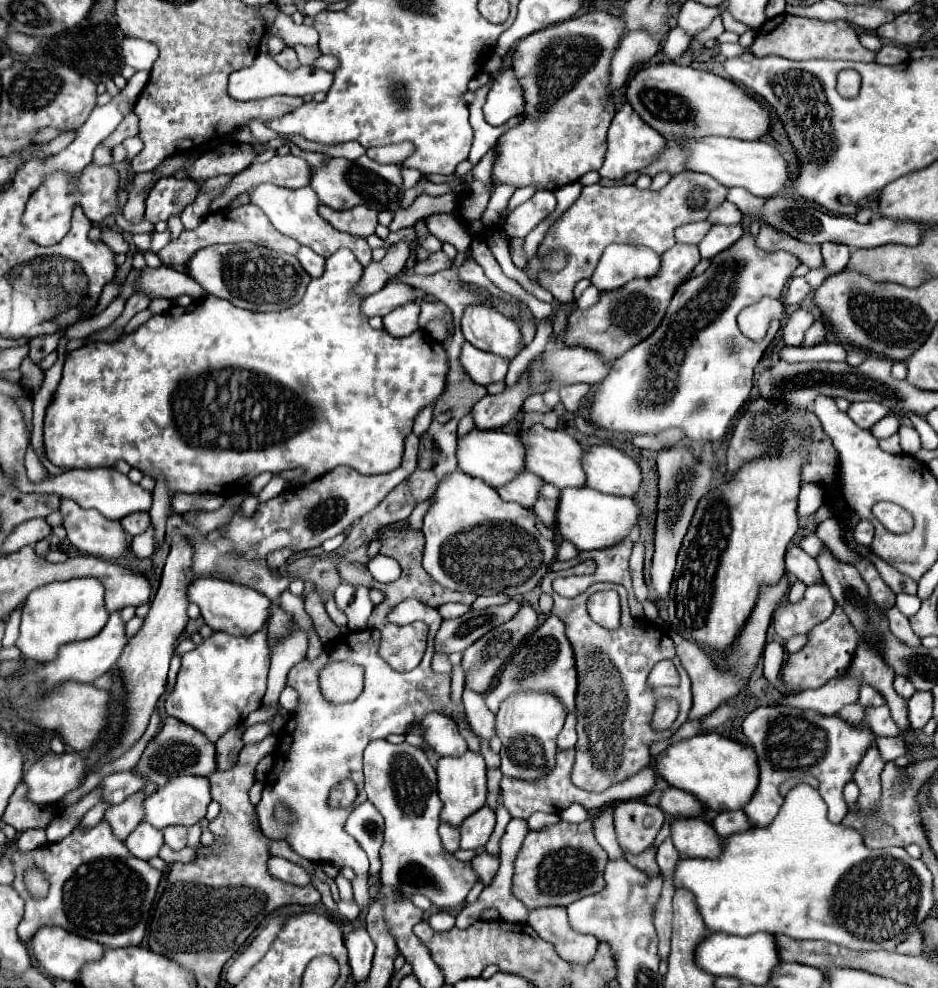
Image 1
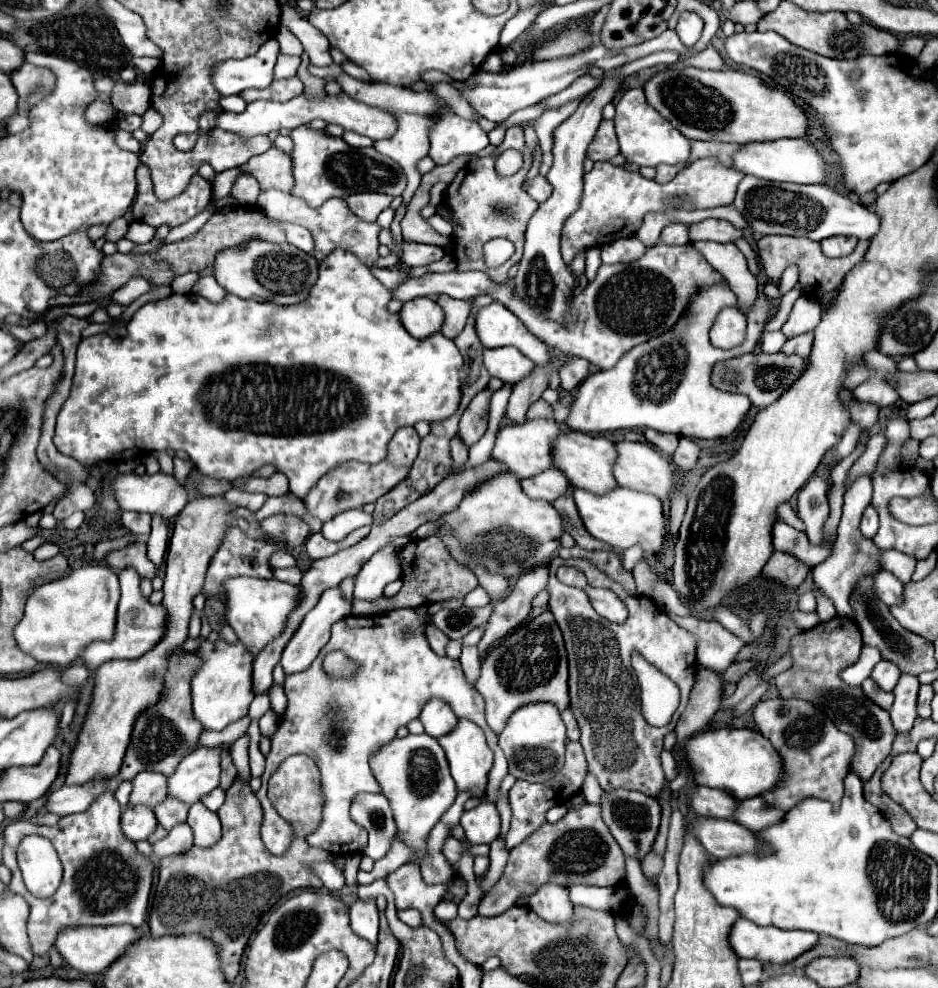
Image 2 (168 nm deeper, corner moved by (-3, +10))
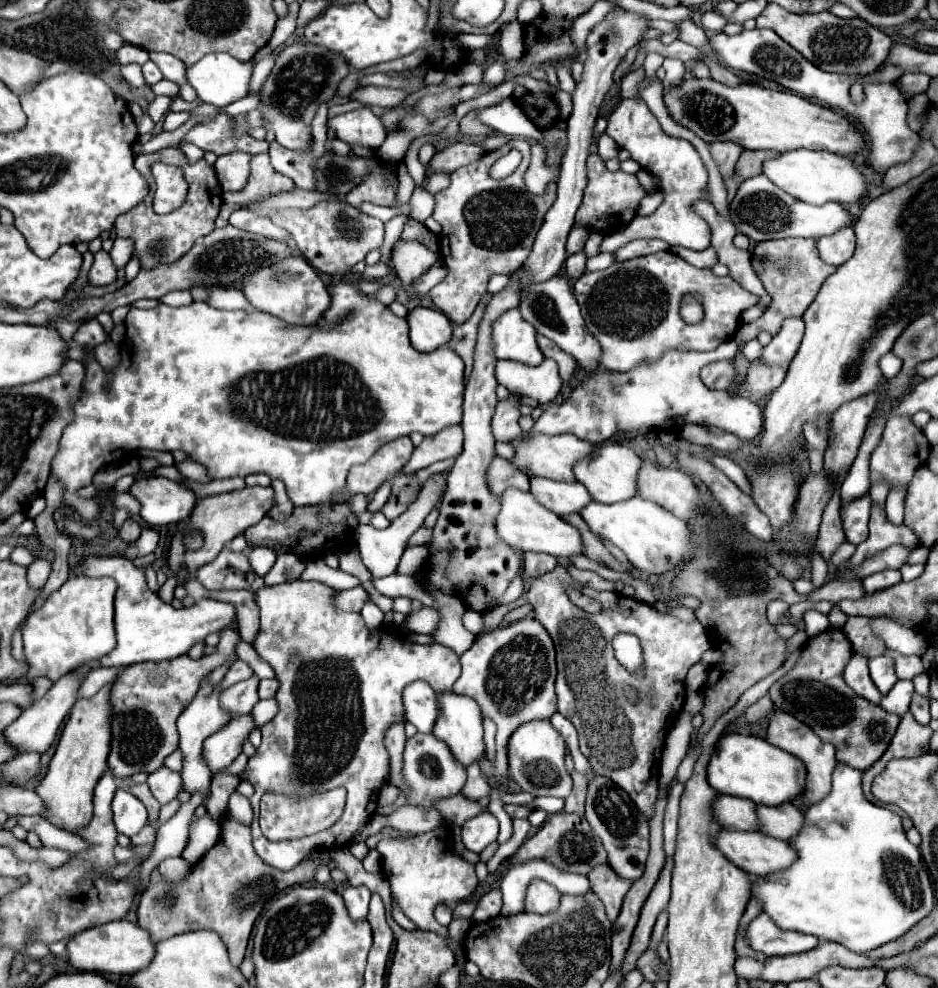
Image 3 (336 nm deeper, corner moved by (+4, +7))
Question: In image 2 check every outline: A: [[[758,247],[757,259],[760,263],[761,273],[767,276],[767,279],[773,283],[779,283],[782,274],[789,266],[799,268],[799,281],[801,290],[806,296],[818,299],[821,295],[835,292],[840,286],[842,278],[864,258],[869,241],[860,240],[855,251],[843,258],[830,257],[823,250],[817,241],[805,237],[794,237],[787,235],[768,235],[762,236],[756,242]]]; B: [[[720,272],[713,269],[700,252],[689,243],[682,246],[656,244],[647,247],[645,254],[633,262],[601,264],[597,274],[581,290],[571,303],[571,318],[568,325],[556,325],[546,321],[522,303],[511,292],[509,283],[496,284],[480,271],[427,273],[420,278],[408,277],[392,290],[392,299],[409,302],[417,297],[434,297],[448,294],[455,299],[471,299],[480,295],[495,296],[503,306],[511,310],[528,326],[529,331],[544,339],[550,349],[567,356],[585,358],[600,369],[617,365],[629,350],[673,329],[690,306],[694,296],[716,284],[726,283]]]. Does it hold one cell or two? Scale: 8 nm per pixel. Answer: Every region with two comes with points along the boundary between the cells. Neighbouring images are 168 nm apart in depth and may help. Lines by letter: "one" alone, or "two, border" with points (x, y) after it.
A: one
B: one

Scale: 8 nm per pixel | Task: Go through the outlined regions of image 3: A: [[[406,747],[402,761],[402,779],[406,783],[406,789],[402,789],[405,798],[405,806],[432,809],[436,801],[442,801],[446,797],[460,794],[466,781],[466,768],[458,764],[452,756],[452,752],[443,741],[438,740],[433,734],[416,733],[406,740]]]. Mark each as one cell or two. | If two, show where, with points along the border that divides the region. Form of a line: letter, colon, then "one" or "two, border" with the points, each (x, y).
A: one

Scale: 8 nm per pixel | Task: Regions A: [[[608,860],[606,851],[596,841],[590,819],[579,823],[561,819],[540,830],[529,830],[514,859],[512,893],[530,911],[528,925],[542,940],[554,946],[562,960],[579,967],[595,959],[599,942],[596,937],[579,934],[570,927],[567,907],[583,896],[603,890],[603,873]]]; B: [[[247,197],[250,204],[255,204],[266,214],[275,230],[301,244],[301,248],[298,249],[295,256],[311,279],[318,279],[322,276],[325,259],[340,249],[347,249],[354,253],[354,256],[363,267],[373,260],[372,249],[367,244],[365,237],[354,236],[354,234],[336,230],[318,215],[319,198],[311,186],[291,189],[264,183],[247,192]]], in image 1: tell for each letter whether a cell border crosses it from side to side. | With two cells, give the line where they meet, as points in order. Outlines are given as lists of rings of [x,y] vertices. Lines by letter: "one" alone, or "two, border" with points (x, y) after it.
A: two, border (566, 907), (545, 906), (537, 907), (530, 911)
B: two, border (301, 246), (306, 245), (325, 258)

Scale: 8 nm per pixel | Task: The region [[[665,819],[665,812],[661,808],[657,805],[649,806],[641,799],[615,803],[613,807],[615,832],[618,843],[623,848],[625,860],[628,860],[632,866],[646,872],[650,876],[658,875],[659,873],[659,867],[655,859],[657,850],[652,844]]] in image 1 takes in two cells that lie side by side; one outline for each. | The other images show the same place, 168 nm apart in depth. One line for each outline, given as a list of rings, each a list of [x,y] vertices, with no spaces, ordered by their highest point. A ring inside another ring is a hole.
[[[641,799],[615,803],[613,823],[618,843],[631,854],[641,854],[652,846],[665,821],[665,812]]]
[[[649,846],[649,848],[646,848],[641,854],[631,854],[627,852],[627,850],[623,850],[623,853],[625,860],[628,860],[628,862],[638,868],[638,870],[642,870],[650,876],[658,875],[659,867],[655,859],[657,850],[654,846]]]

